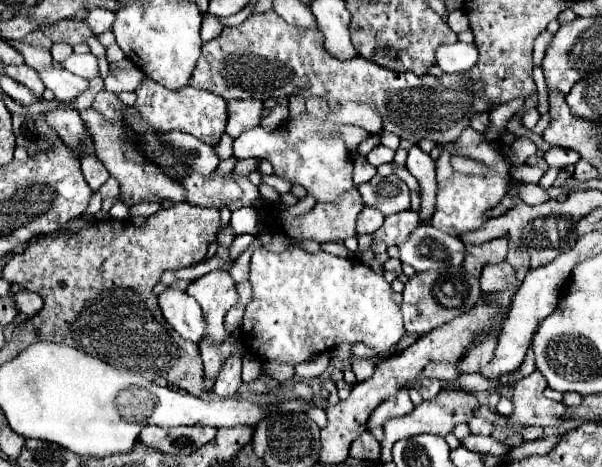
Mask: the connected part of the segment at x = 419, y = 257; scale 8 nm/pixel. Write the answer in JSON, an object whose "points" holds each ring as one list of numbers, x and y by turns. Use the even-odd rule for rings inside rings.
{"points":[[418,225,410,237,398,245,400,261,414,267,414,271,446,269,454,265,456,269,464,261,464,243,448,233,434,229,432,225]]}

